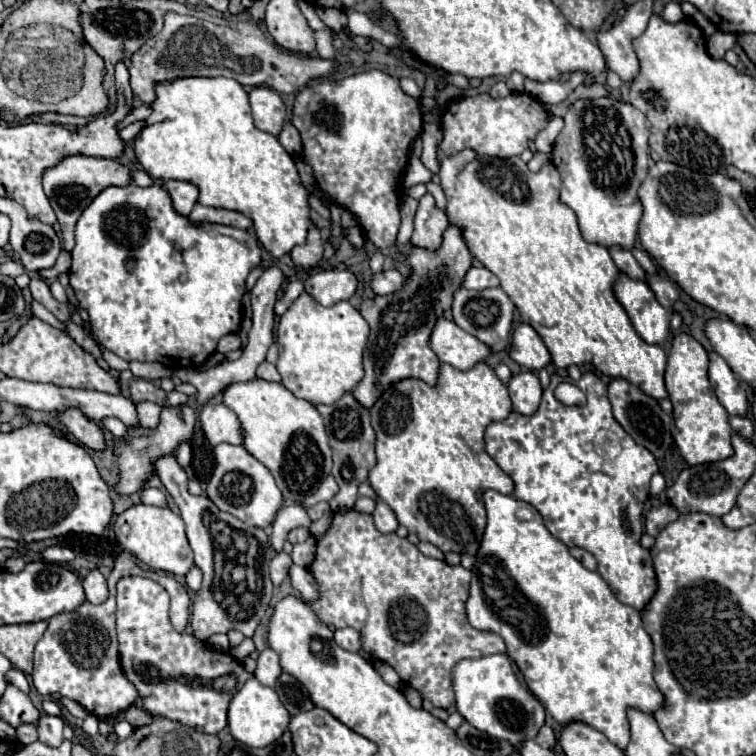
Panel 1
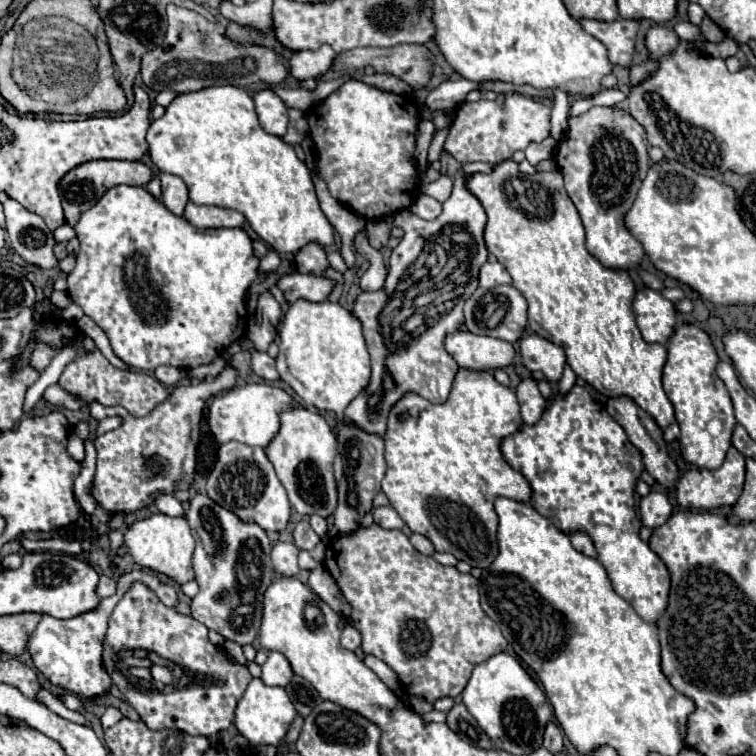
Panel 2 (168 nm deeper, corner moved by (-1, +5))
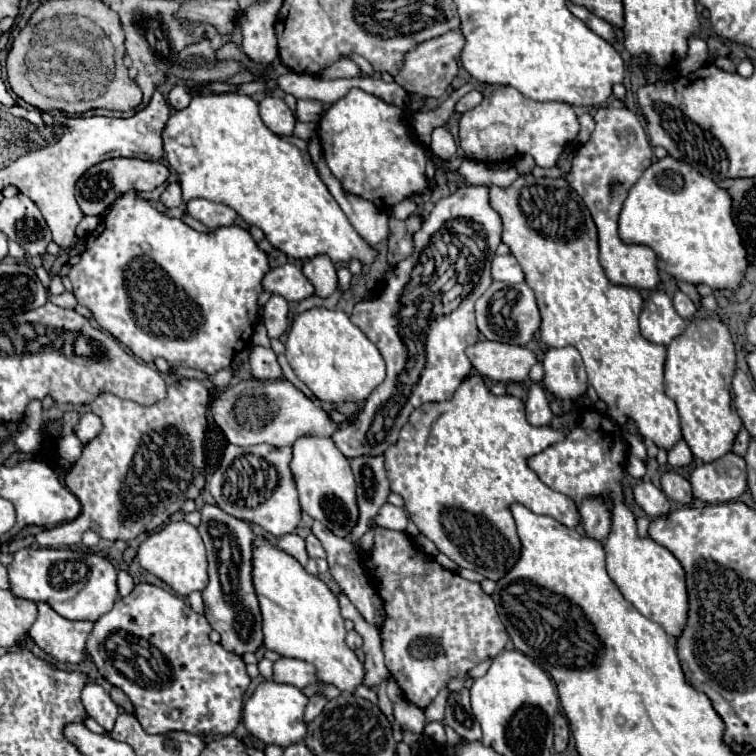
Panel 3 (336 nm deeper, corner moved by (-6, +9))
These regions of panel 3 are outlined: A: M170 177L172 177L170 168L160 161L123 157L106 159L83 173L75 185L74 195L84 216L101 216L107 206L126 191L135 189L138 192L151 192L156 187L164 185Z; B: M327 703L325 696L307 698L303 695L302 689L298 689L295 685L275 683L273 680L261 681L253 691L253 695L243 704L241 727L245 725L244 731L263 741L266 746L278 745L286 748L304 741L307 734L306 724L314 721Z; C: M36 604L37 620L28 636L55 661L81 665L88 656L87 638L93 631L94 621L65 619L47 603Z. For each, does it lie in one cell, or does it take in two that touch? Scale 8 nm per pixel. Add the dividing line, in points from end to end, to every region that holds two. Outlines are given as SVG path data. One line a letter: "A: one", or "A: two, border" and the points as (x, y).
A: one
B: two, border (309, 698), (303, 711), (305, 724)
C: one

